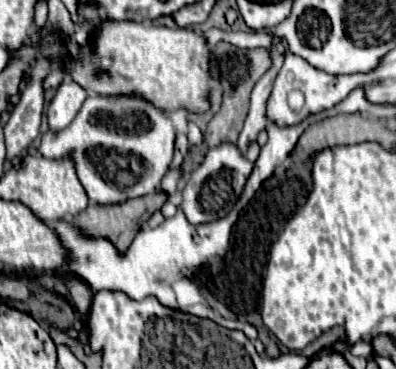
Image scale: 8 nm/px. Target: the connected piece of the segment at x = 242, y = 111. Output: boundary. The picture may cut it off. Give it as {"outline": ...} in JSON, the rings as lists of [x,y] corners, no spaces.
{"outline":[[[220,42],[214,48],[212,68],[216,70],[216,76],[220,78],[220,84],[224,88],[224,96],[222,96],[222,106],[220,106],[222,112],[218,112],[218,114],[222,114],[222,132],[218,128],[220,122],[218,122],[218,116],[216,116],[214,122],[210,122],[208,132],[204,132],[204,146],[208,146],[208,148],[220,144],[222,140],[224,142],[236,142],[236,138],[242,130],[242,124],[246,120],[246,114],[248,114],[248,102],[250,102],[252,86],[270,68],[270,54],[268,54],[266,48],[256,48],[256,50],[246,50],[244,52],[244,50],[228,44],[228,42]]]}

